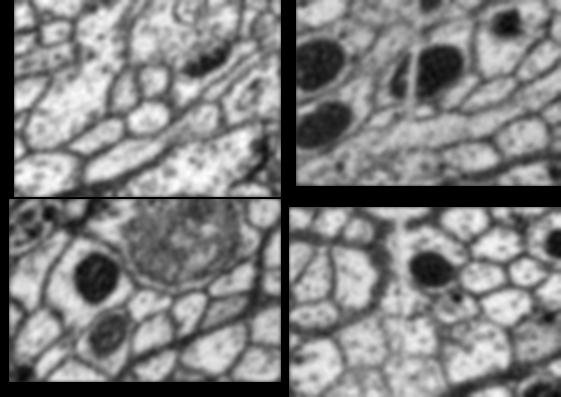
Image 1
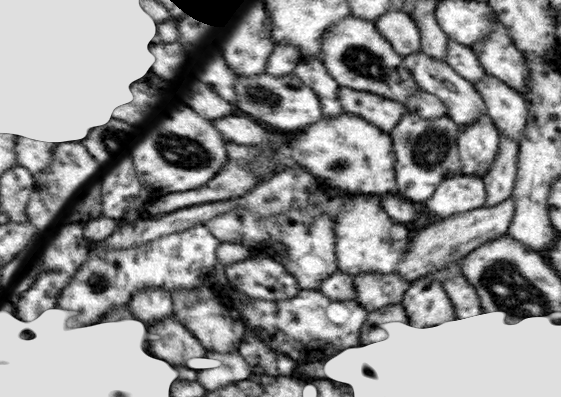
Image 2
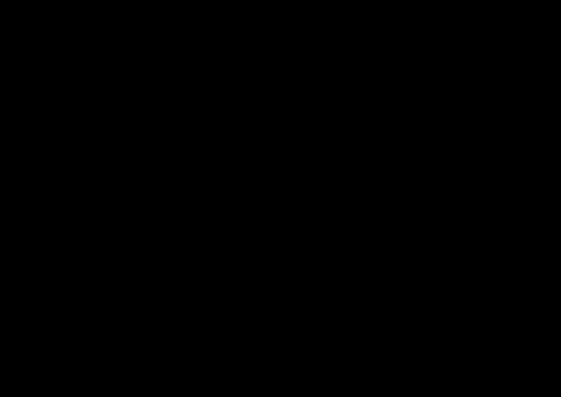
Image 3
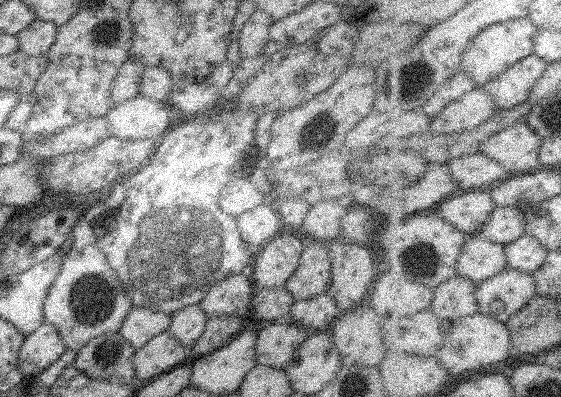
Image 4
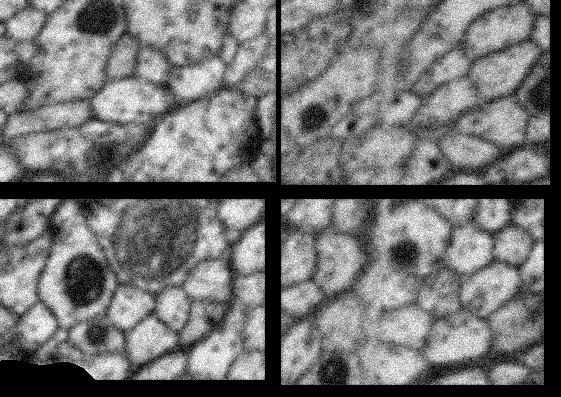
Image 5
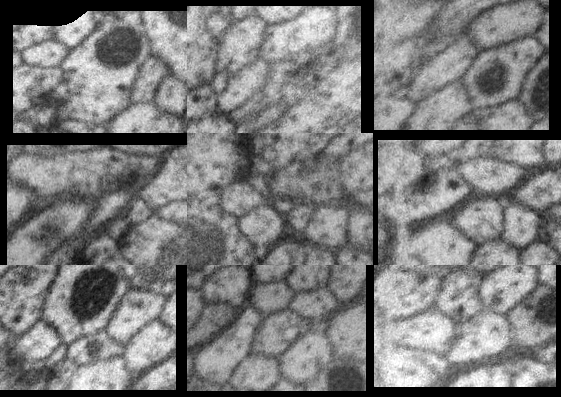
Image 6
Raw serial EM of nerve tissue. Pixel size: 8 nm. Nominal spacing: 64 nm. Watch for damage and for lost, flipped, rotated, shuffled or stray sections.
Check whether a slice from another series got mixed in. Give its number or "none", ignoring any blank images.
2

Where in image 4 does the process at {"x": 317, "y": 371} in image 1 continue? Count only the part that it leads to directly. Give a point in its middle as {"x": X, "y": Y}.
{"x": 315, "y": 363}

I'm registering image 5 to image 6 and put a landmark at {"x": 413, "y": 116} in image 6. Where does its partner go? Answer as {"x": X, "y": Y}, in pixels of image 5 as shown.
{"x": 418, "y": 107}

